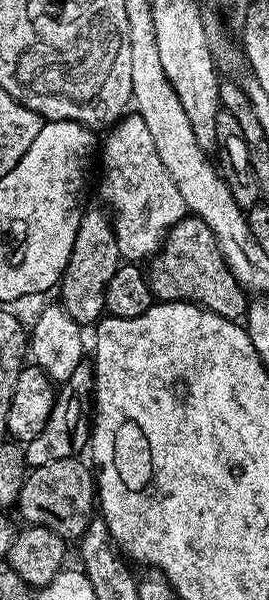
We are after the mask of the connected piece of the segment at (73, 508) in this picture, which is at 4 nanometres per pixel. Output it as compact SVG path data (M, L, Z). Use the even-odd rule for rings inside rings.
M74 456L57 459L57 463L34 466L23 481L17 502L17 510L27 525L45 527L68 543L78 542L97 509L96 478L88 462L79 460L78 456Z

